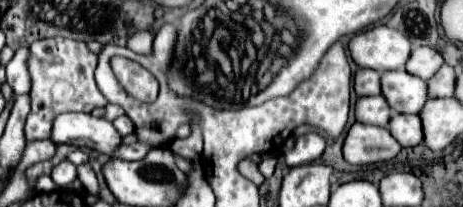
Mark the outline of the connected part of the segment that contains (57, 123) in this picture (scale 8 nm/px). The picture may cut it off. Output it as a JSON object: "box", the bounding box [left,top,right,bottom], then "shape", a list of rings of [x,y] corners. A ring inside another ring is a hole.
{"box":[51,113,121,155],"shape":[[[61,113],[61,117],[55,117],[53,121],[51,141],[91,147],[105,155],[113,155],[121,135],[109,121],[97,119],[89,113]]]}

